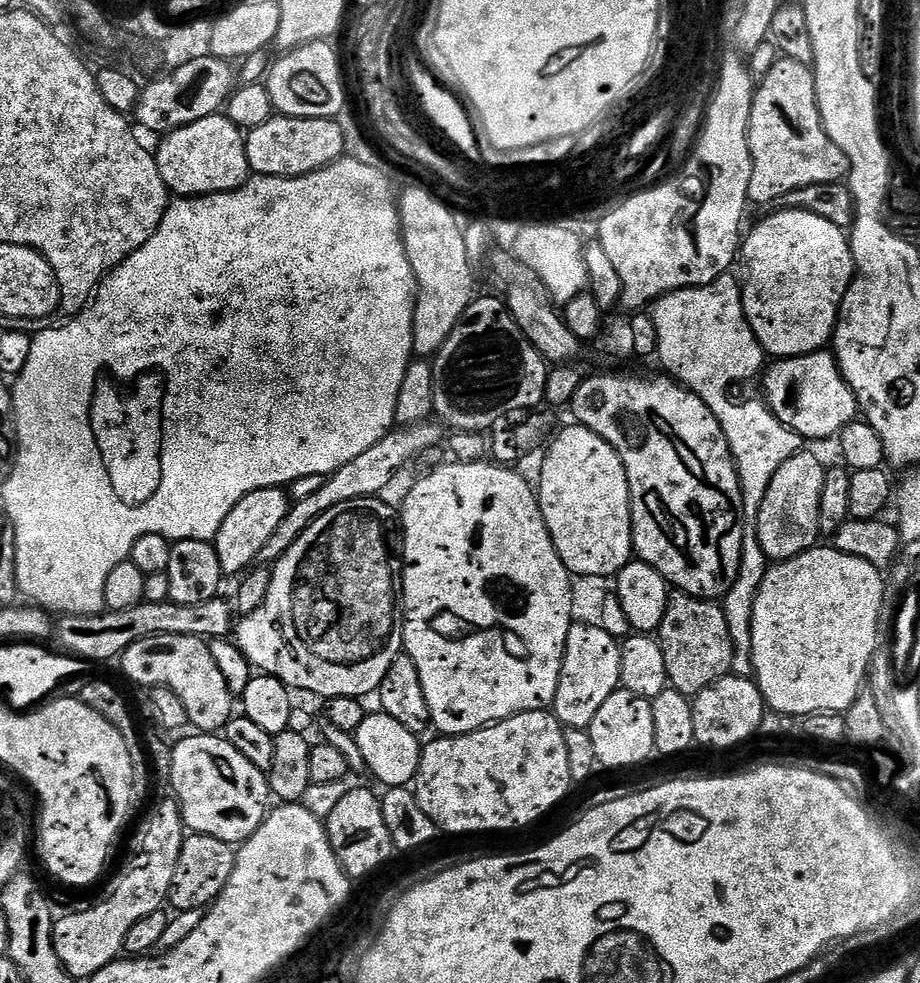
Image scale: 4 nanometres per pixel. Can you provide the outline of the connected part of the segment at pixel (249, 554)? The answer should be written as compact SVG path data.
M267 488L246 494L246 498L242 498L242 502L238 502L238 506L230 510L230 514L226 514L226 522L222 522L214 541L218 562L225 577L239 577L247 573L254 562L259 561L262 546L266 546L266 542L274 538L274 530L278 530L282 518L286 518L289 507L290 496L284 488Z

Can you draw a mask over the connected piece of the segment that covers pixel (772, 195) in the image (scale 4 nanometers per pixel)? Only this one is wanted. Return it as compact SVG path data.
M780 58L764 80L758 84L752 97L748 145L752 155L748 198L753 205L775 205L786 194L790 194L794 190L802 190L802 186L838 184L848 174L849 162L846 154L842 154L842 150L838 150L838 146L834 146L834 142L826 134L820 121L818 98L816 97L816 73L809 65L802 62Z

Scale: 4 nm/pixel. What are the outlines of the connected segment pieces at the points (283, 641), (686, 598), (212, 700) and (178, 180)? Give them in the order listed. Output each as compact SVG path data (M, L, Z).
M371 496L370 498L358 498L354 502L342 502L342 506L334 506L334 510L326 510L312 523L310 527L282 554L272 568L272 581L268 587L268 593L264 604L254 610L254 614L243 617L235 625L234 643L242 650L244 657L252 663L253 669L259 670L265 676L273 676L288 685L289 689L301 688L304 692L313 692L316 696L331 698L333 696L354 696L365 698L377 691L386 678L386 670L394 666L394 662L404 652L404 626L402 623L402 608L398 603L398 580L392 577L392 560L388 557L388 540L384 537L384 520L397 519L398 512L394 507L384 501L384 498Z
M679 590L668 598L666 614L658 629L662 646L662 658L666 658L668 683L683 696L695 698L706 686L718 682L732 672L734 646L730 638L730 626L726 626L726 614L715 600L703 600Z
M162 634L142 638L120 653L119 664L121 670L145 690L163 687L174 690L174 694L182 698L182 706L186 706L189 725L197 733L219 733L234 715L232 692L214 662L214 654L210 654L208 644L201 637Z
M217 114L215 116L211 116L210 118L202 118L198 122L190 122L190 126L182 126L181 128L176 128L174 131L167 133L167 135L161 139L164 141L161 142L160 149L155 149L154 152L156 157L156 165L162 174L162 182L166 182L169 193L175 194L180 198L186 196L209 196L215 192L233 192L234 190L238 190L250 178L250 169L248 167L248 159L246 158L246 146L244 145L245 139L245 133L241 130L241 128L234 122L230 122L227 115L224 114Z

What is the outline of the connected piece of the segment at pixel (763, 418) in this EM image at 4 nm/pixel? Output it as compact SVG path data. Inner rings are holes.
M725 274L720 276L714 282L710 282L706 286L698 286L697 288L683 288L677 292L668 292L665 296L660 297L651 305L650 315L654 318L654 326L658 326L658 350L656 356L665 373L671 376L673 380L689 388L698 398L702 398L702 402L706 402L708 409L714 414L714 418L718 418L718 426L722 426L722 434L726 434L726 442L732 451L732 457L736 463L736 471L740 473L740 489L742 490L742 502L744 503L744 518L745 521L755 522L758 518L758 510L762 506L762 498L766 498L766 490L770 486L770 478L774 478L774 474L778 474L778 466L782 466L782 462L786 462L790 458L794 458L794 454L802 451L802 438L797 432L791 432L786 425L778 422L778 418L768 409L767 404L763 399L756 398L756 400L748 400L745 404L735 404L732 401L732 396L728 391L731 390L735 384L744 384L747 380L752 380L761 375L766 368L766 353L764 347L758 342L758 338L754 334L754 330L750 330L750 322L744 313L744 293L742 291L742 284L739 279L735 280L732 274Z

